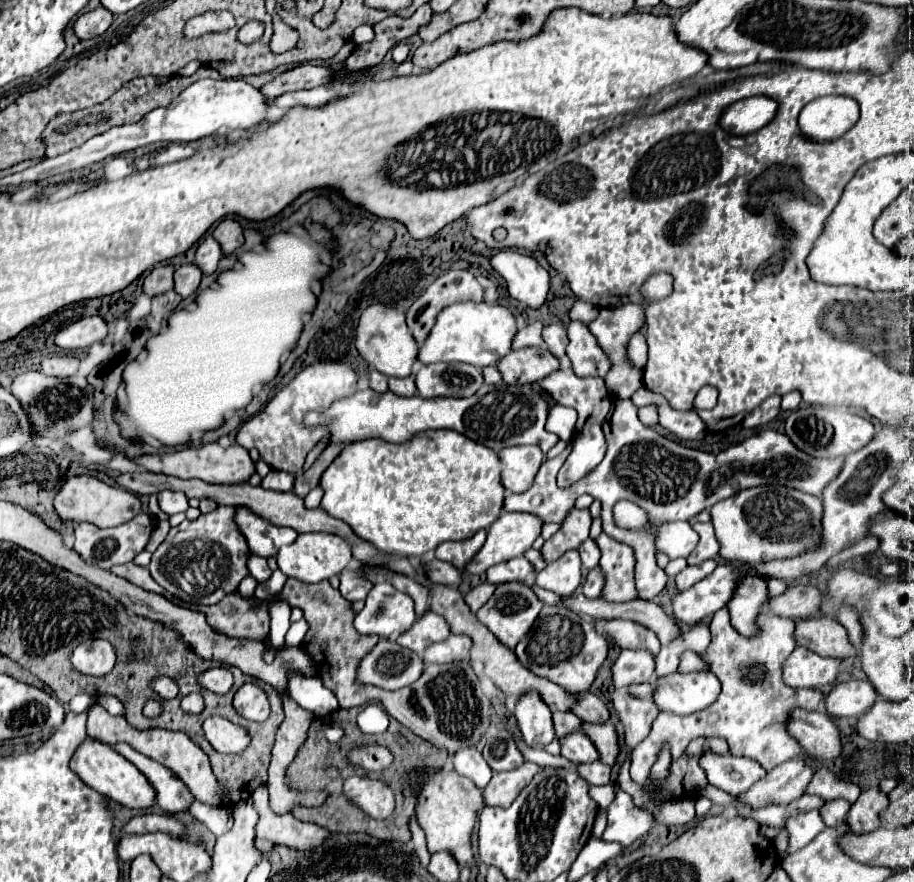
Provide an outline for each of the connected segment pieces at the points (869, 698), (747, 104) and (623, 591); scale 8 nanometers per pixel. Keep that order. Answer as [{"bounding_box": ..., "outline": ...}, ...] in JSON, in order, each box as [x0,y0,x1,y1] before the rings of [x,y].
[{"bounding_box":[824,679,876,717],"outline":[[[850,679],[830,689],[824,709],[830,717],[858,717],[876,701],[876,691],[868,681]]]},{"bounding_box":[720,97,778,135],"outline":[[[748,97],[724,109],[720,125],[730,135],[748,135],[768,125],[778,111],[778,103],[768,97]]]},{"bounding_box":[596,531,636,601],"outline":[[[604,531],[596,539],[602,559],[600,569],[606,575],[606,587],[602,597],[608,601],[630,601],[636,599],[635,556],[632,547],[612,539]]]}]

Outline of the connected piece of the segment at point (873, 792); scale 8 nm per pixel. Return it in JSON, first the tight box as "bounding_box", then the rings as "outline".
{"bounding_box":[848,787,888,835],"outline":[[[878,787],[864,791],[848,813],[848,823],[852,823],[852,831],[858,835],[866,835],[870,831],[880,829],[880,815],[888,807],[888,803],[888,797]]]}

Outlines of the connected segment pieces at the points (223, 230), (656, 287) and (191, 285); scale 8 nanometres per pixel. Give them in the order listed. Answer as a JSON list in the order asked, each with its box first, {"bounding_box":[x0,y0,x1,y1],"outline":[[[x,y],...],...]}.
[{"bounding_box":[214,219,244,253],"outline":[[[222,219],[214,229],[214,239],[220,243],[222,253],[234,253],[244,243],[240,223],[234,219]]]},{"bounding_box":[640,275,672,302],"outline":[[[652,275],[647,279],[640,291],[649,302],[664,299],[664,295],[670,293],[672,277],[670,275]]]},{"bounding_box":[174,263,202,297],"outline":[[[192,263],[182,265],[174,273],[174,291],[182,297],[190,297],[198,289],[200,279],[202,279],[202,271],[198,265],[192,265]]]}]

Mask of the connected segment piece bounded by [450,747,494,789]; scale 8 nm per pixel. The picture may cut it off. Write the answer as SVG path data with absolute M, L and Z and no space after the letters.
M464 747L464 749L460 749L460 751L450 759L450 763L452 763L452 767L454 767L460 775L472 779L474 785L480 787L480 789L484 789L484 787L488 785L488 781L492 779L492 773L494 773L494 771L488 767L488 763L484 761L484 757L476 751L476 747Z

